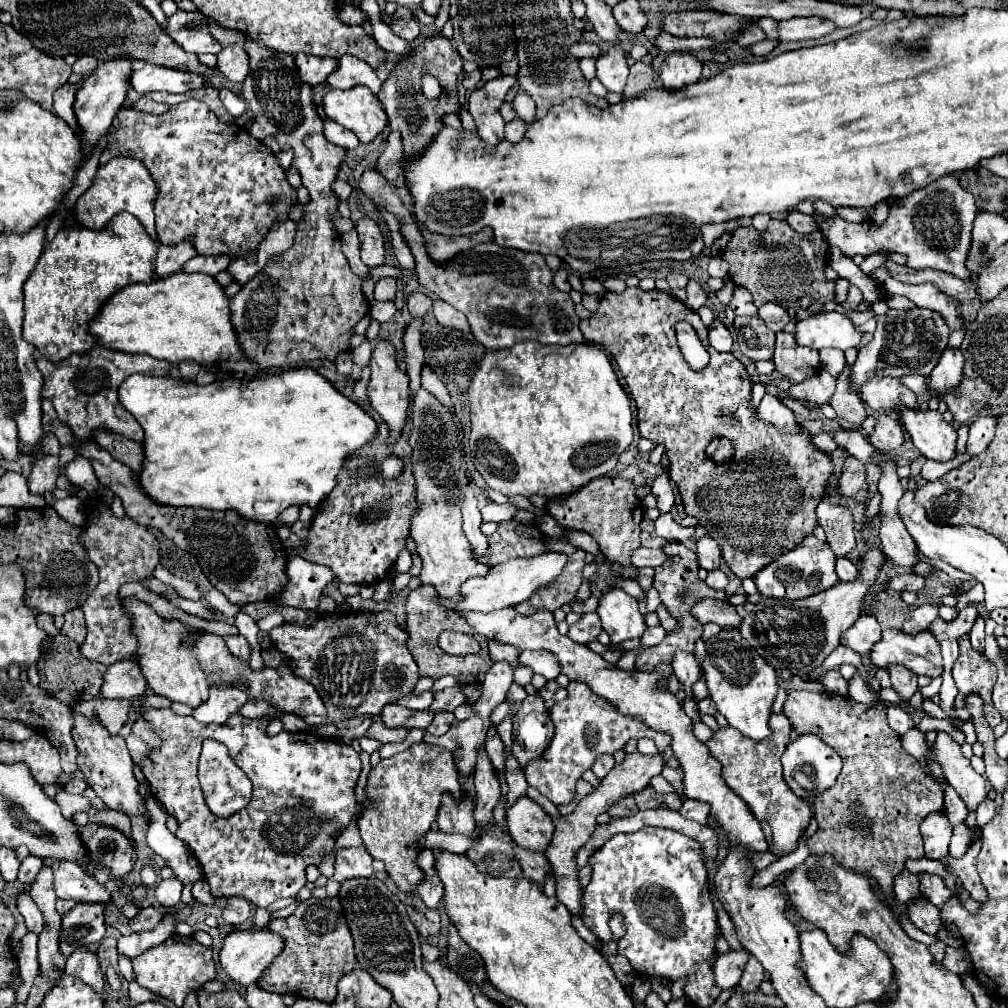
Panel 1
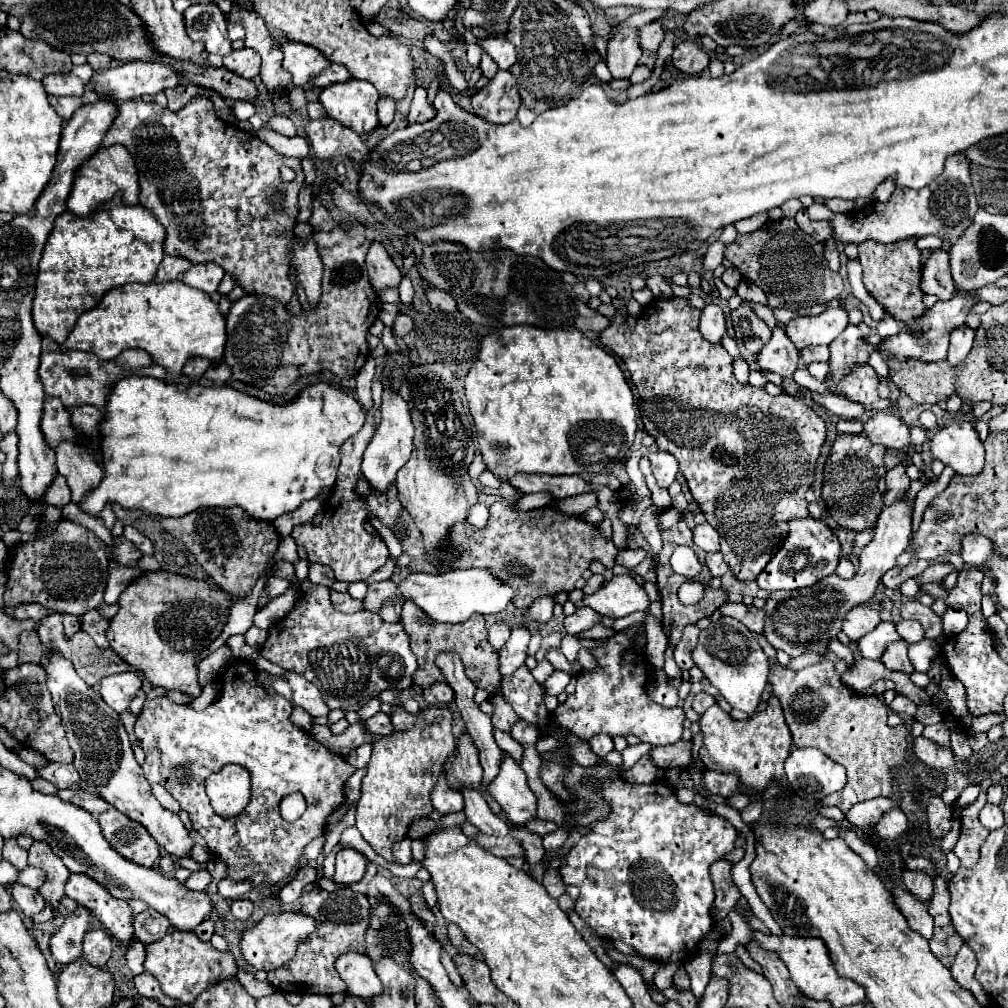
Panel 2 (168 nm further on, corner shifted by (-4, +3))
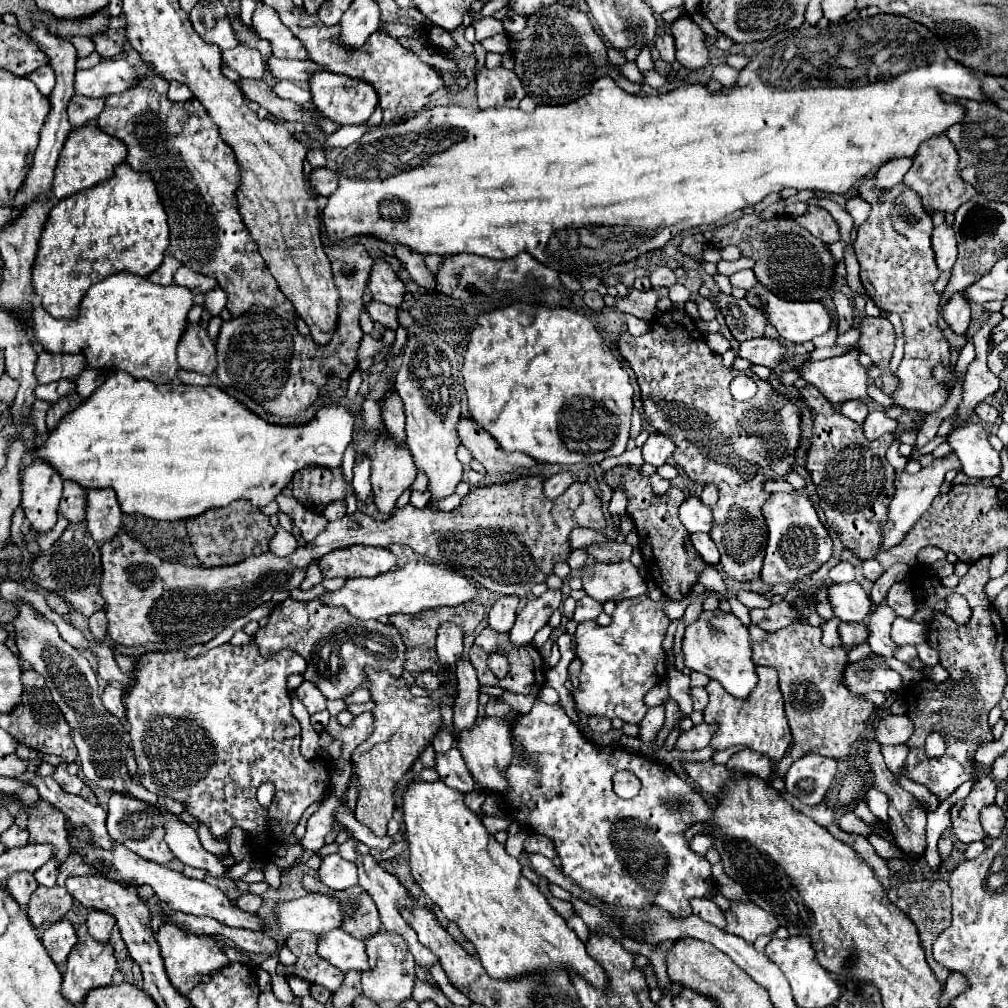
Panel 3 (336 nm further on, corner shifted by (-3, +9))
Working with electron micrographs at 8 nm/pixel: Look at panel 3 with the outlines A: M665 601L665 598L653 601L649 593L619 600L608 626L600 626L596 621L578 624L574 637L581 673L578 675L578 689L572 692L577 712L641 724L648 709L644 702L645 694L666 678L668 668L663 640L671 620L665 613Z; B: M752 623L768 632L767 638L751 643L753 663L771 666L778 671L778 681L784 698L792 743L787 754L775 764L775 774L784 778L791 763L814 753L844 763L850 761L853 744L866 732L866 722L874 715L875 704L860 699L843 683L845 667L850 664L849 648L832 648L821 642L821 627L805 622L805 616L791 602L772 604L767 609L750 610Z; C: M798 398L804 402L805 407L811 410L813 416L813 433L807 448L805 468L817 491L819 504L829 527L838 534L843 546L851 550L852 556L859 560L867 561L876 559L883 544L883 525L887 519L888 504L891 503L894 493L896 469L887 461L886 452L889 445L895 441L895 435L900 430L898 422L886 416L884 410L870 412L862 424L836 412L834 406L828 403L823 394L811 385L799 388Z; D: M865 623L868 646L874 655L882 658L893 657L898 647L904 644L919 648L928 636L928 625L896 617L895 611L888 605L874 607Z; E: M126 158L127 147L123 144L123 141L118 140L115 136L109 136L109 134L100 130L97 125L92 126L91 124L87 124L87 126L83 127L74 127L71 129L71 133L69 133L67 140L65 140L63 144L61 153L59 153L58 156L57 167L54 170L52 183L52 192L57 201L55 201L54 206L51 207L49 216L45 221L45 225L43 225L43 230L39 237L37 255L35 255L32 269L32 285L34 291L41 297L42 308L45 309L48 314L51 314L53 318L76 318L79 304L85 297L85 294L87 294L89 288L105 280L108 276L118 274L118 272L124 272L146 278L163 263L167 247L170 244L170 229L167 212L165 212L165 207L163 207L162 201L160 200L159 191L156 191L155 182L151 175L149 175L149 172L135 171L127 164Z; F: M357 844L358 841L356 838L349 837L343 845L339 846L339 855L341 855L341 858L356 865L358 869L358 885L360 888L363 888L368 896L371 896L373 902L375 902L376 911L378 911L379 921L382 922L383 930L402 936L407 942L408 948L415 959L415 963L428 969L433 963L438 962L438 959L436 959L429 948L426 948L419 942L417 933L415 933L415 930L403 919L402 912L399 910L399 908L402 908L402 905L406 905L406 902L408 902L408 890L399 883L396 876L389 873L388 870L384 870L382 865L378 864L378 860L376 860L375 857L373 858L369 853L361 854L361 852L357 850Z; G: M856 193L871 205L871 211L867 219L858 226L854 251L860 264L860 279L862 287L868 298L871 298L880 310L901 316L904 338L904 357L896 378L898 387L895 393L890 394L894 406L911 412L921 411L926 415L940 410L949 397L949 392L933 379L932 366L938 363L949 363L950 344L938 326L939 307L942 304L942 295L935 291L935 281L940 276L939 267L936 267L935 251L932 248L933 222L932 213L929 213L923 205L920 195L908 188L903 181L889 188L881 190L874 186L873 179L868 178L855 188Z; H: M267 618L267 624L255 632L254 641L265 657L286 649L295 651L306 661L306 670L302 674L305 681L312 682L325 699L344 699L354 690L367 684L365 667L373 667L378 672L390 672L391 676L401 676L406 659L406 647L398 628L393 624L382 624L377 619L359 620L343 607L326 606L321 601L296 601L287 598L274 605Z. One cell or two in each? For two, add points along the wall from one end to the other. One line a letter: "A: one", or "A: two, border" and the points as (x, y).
A: one
B: two, border (804, 622), (794, 623), (768, 633)
C: two, border (861, 424), (862, 432), (868, 439), (875, 439), (887, 432), (893, 434)
D: two, border (896, 617), (891, 624), (890, 639), (898, 646)
E: two, border (125, 162), (123, 161), (116, 166), (109, 178), (57, 200)
F: one
G: one
H: one

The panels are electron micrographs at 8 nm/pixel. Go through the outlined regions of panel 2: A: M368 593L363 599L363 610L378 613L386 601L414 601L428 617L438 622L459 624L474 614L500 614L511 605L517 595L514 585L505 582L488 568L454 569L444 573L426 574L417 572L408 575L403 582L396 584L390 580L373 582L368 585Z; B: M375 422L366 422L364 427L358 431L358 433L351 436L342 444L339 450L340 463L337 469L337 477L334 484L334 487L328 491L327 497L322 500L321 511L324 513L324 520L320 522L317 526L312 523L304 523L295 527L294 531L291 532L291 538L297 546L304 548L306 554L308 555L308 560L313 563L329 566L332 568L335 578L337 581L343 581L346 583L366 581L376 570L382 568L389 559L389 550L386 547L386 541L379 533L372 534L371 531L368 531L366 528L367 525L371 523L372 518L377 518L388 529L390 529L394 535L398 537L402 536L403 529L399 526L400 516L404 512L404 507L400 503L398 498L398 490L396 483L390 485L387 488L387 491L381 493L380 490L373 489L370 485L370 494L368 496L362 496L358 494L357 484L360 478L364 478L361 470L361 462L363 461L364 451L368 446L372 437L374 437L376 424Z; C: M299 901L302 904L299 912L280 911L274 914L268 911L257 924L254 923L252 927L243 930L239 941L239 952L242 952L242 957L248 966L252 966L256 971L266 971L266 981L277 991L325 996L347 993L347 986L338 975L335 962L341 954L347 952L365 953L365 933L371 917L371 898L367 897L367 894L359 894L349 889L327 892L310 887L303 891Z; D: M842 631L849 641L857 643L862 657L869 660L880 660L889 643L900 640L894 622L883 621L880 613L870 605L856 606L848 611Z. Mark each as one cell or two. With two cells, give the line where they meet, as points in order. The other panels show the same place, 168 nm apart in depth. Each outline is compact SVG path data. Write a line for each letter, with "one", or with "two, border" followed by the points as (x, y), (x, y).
A: one
B: one
C: two, border (299, 911), (308, 914), (314, 920), (315, 928), (297, 946), (287, 962), (266, 972)
D: two, border (882, 621), (869, 632), (856, 642)

